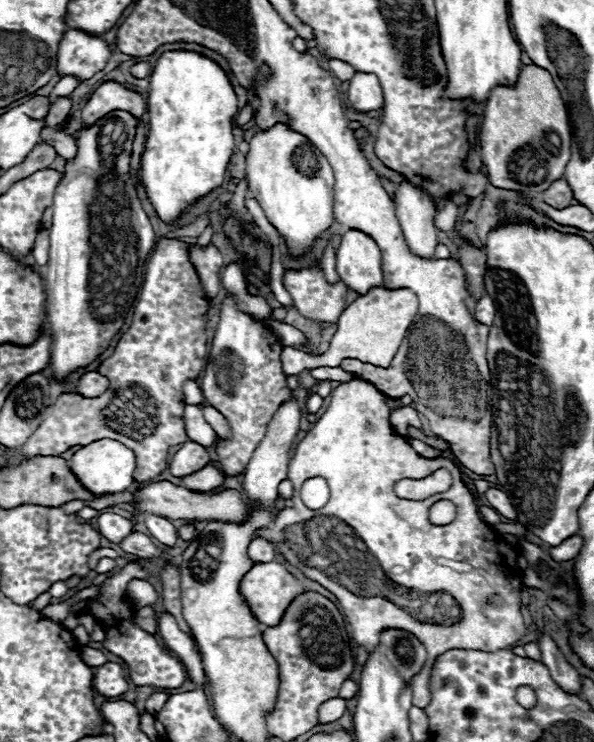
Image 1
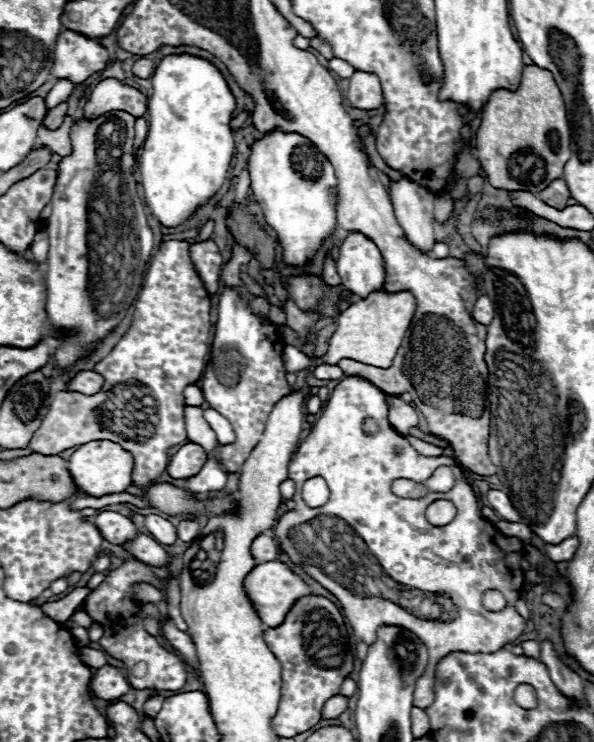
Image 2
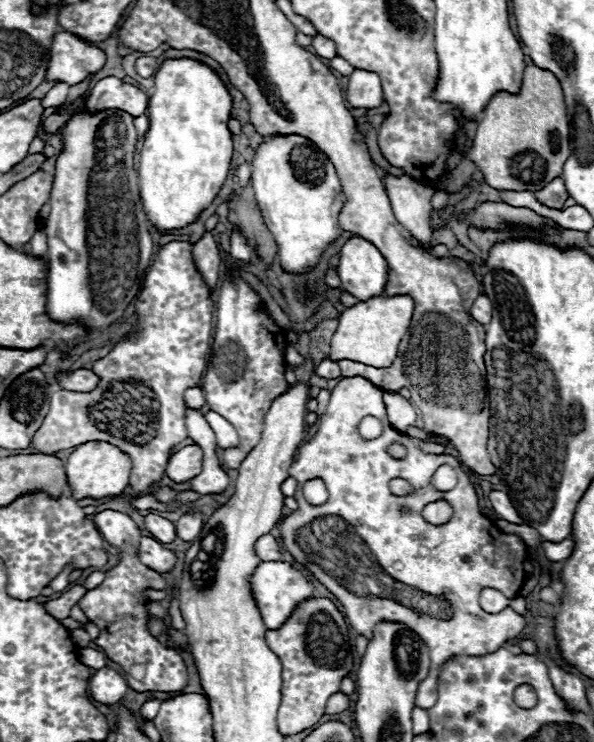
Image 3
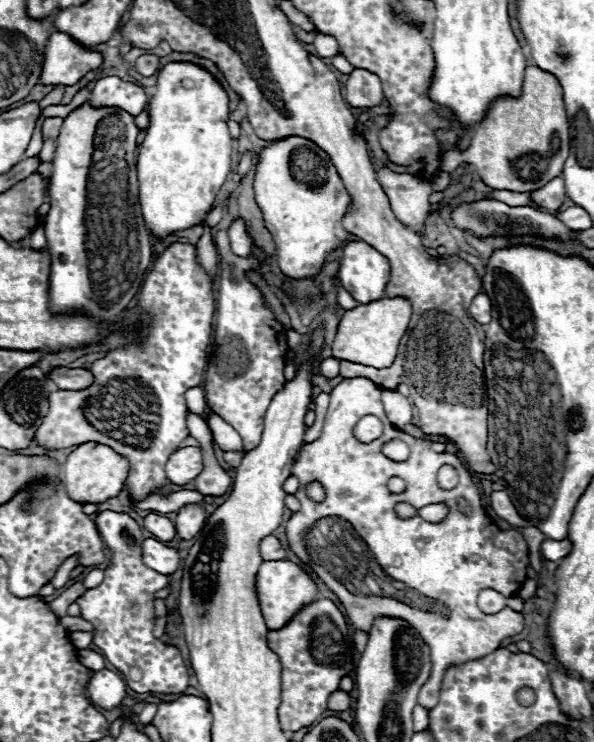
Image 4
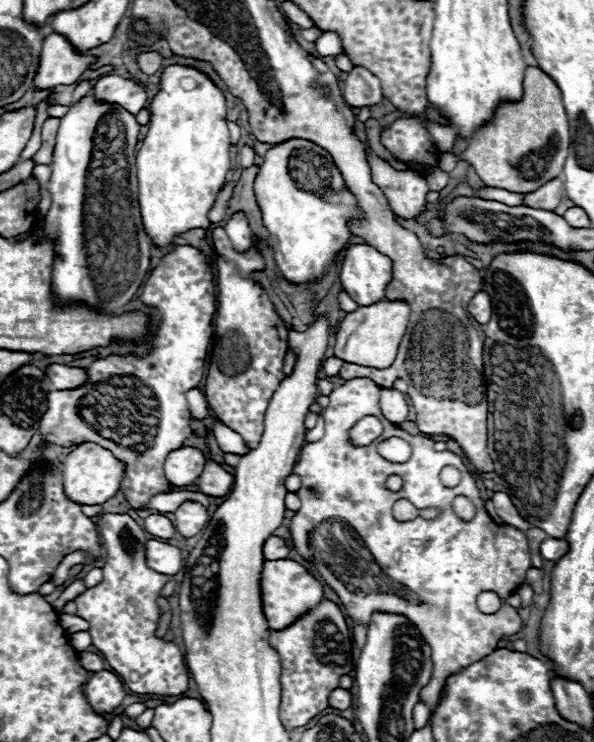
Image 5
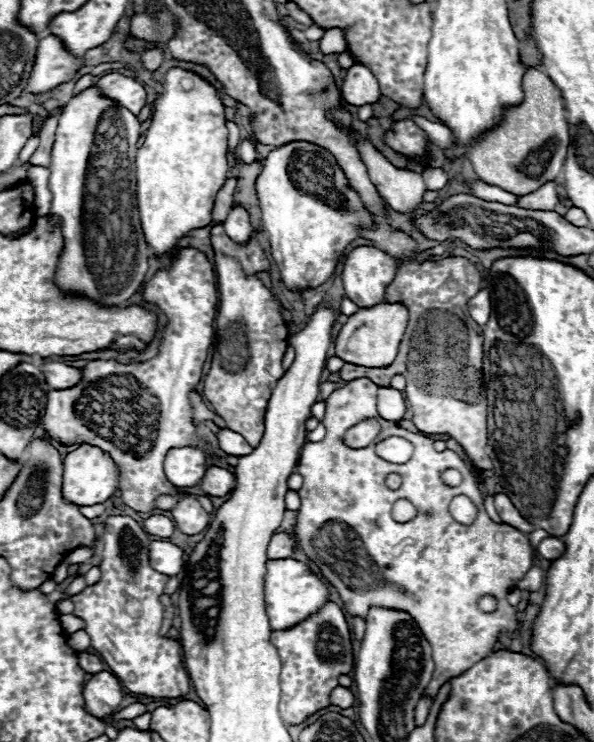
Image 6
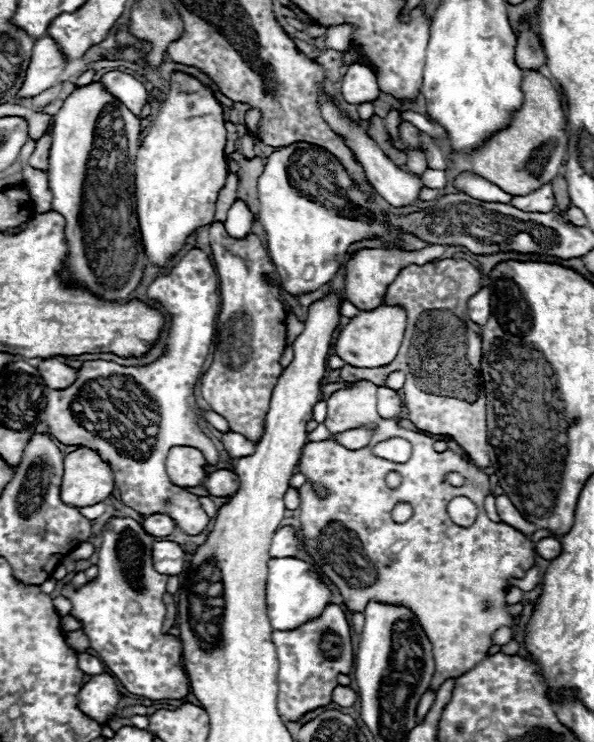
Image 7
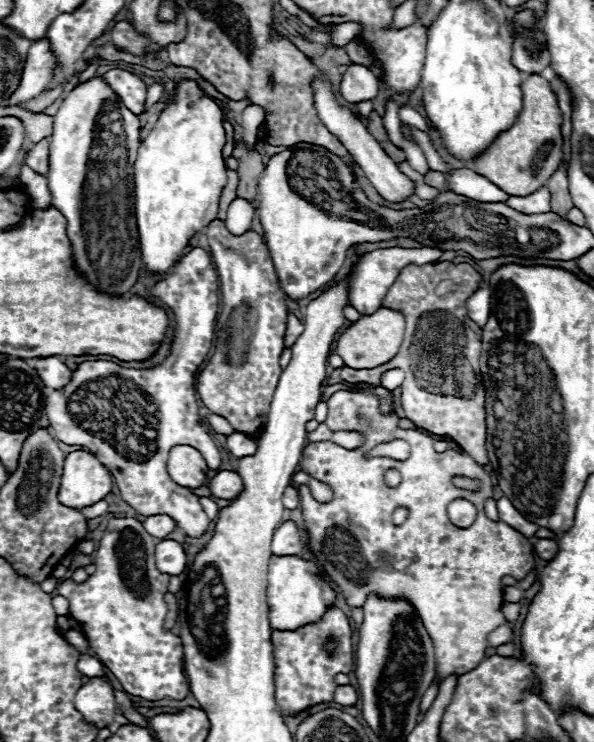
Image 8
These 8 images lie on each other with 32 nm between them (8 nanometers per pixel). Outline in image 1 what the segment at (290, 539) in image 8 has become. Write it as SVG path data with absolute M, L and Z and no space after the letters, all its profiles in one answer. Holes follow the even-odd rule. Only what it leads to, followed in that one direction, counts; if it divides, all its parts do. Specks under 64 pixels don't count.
M254 538L248 546L248 556L254 562L272 562L276 558L276 548L266 538Z

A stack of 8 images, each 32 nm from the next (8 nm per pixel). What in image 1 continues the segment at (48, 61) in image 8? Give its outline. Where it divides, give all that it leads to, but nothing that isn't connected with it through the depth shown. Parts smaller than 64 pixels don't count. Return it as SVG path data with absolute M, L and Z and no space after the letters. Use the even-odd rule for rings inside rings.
M66 30L58 44L56 74L88 80L106 66L108 58L110 50L100 36L90 36L80 30Z

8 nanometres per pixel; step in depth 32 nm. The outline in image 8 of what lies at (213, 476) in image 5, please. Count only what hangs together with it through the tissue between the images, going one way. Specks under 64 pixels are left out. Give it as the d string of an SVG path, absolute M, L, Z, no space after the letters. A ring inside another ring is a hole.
M220 470L212 480L210 480L210 492L212 496L216 498L222 498L222 500L236 500L244 490L244 484L242 484L242 478L240 474L236 472L226 472L226 470Z

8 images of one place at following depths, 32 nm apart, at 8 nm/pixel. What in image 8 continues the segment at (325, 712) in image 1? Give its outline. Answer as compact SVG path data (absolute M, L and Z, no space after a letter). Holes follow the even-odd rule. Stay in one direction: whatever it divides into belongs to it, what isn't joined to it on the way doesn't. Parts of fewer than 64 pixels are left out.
M350 684L338 686L336 692L334 692L334 700L336 700L338 704L342 704L342 706L356 704L356 700L358 700L358 690L356 690L354 686L350 686Z

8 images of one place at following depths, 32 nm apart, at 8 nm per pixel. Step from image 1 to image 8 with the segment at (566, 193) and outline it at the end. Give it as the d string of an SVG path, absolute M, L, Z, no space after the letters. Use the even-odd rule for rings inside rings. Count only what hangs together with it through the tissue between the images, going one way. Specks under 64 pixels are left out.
M540 188L540 192L534 192L532 196L510 196L506 200L506 206L520 214L544 214L550 212L550 192L548 188Z

